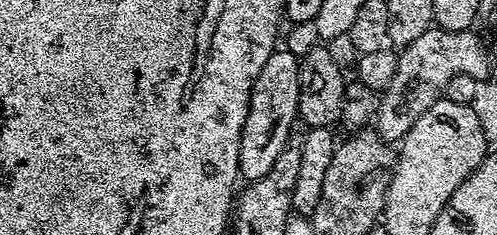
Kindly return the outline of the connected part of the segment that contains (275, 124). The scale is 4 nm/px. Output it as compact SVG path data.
M275 49L271 57L267 57L267 65L259 69L259 77L255 77L253 87L249 90L249 108L243 121L243 129L239 137L239 161L237 169L240 178L252 181L271 173L271 165L275 165L275 157L283 153L290 142L289 130L293 127L293 119L298 118L299 105L299 69L298 56L284 49Z

